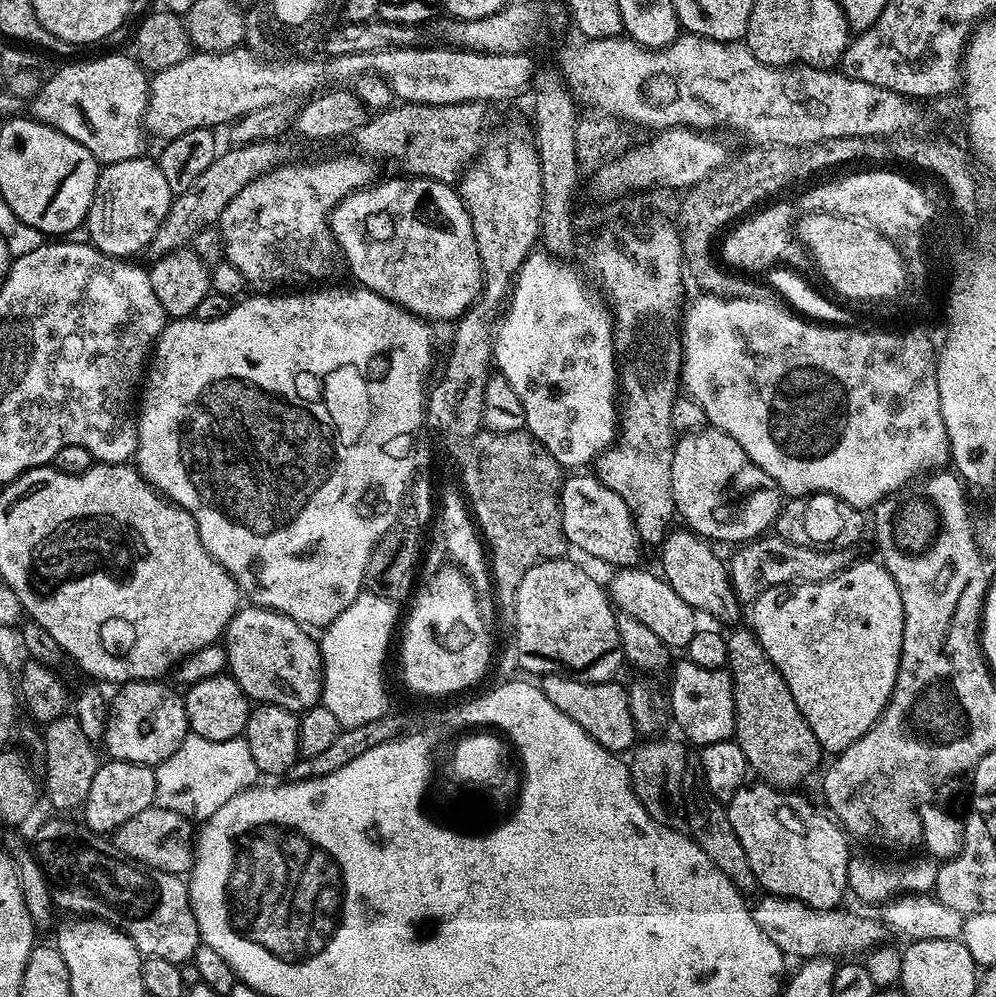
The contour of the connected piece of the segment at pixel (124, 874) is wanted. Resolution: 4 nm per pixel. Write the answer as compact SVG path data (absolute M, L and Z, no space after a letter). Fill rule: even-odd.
M48 820L41 830L40 840L34 844L36 863L46 866L48 888L52 891L52 903L57 909L68 914L87 914L97 920L107 920L119 932L125 932L140 951L141 957L153 956L166 958L166 962L187 964L193 959L196 948L202 942L198 922L194 918L192 903L188 898L188 885L174 874L166 874L162 870L154 870L150 866L133 864L119 855L107 856L104 852L95 852L92 848L75 848L64 840L56 840L60 836L60 824L56 820Z

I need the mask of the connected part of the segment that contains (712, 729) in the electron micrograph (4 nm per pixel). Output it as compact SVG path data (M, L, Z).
M684 658L681 664L671 665L671 676L672 685L668 688L668 700L672 703L670 716L676 719L677 726L684 731L685 741L693 740L696 746L703 746L735 737L736 711L732 675L724 668L702 670L702 666L694 666L694 662Z

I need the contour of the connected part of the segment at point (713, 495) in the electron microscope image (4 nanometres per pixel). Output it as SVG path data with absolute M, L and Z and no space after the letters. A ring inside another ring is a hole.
M711 426L677 439L672 489L676 516L709 542L725 540L736 546L765 535L782 507L782 493L766 470L758 467L730 434Z

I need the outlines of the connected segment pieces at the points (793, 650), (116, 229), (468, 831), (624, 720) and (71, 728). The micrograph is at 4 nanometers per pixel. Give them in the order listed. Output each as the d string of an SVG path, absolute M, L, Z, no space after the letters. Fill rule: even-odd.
M857 559L845 572L839 572L826 582L783 584L771 588L750 604L752 631L758 642L762 642L762 650L766 650L770 662L774 662L782 674L786 686L790 686L798 710L802 710L810 730L814 730L814 738L818 738L825 753L845 752L876 725L877 718L884 713L892 697L900 669L904 633L902 598L894 578L890 578L883 564L872 560Z
M139 156L126 162L114 162L101 167L92 205L88 211L86 229L88 228L87 239L92 247L97 248L102 254L117 258L136 258L139 252L143 253L151 244L154 236L158 234L158 226L162 226L162 218L166 218L170 210L174 194L170 186L166 186L166 177L162 175L159 163L155 159L148 159Z
M476 720L478 724L488 724L488 736L498 742L500 758L494 764L494 772L486 778L462 778L454 772L454 766L442 766L440 758L432 752L428 744L428 776L424 776L424 788L420 788L420 800L416 800L416 808L420 808L420 816L432 824L432 828L440 828L440 832L452 832L452 836L464 836L468 840L484 840L484 836L496 836L504 824L512 824L516 820L516 812L520 812L520 800L524 800L524 784L528 784L528 768L524 768L524 752L520 752L520 744L516 744L516 736L504 728L504 724L492 724L492 720Z
M546 676L539 681L538 686L546 694L546 698L550 698L550 702L554 702L554 706L558 706L558 710L562 710L566 718L578 722L578 726L582 726L582 730L586 730L586 734L590 734L594 742L598 742L606 750L624 754L624 751L627 753L637 743L638 733L630 710L628 689L623 683L616 683L615 679L591 684L569 676Z
M65 714L43 725L44 764L42 767L42 788L46 800L56 808L76 808L83 805L86 794L90 794L90 782L100 768L101 757L96 757L97 745L78 726L76 717ZM44 774L44 776L43 776Z

